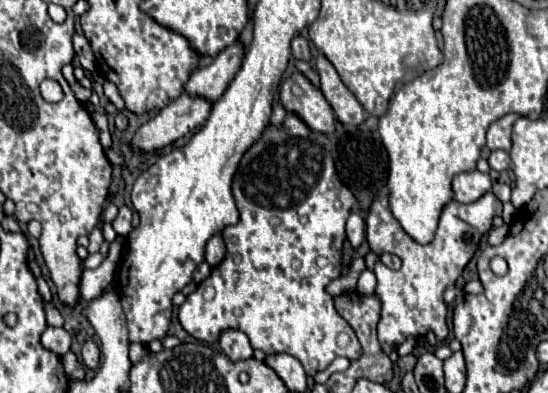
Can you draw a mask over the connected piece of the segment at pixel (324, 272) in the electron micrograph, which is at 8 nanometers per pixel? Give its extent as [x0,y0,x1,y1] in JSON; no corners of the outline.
[178,115,360,375]

